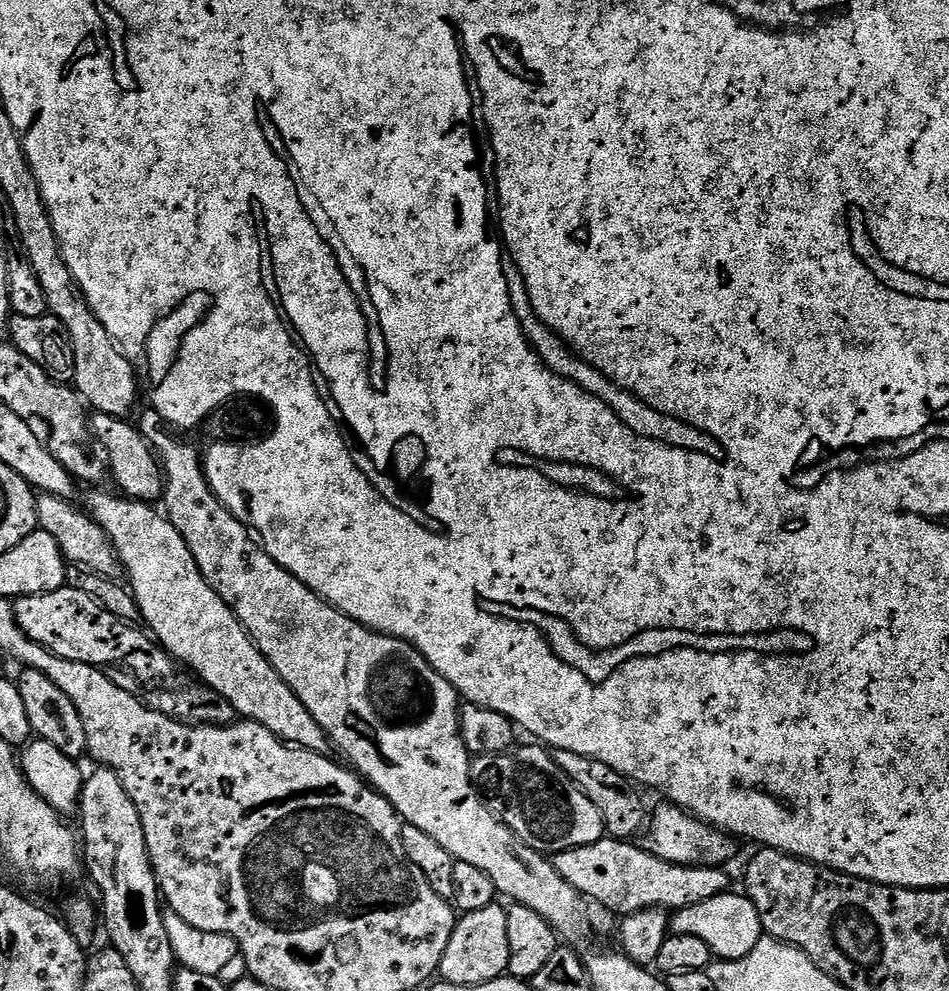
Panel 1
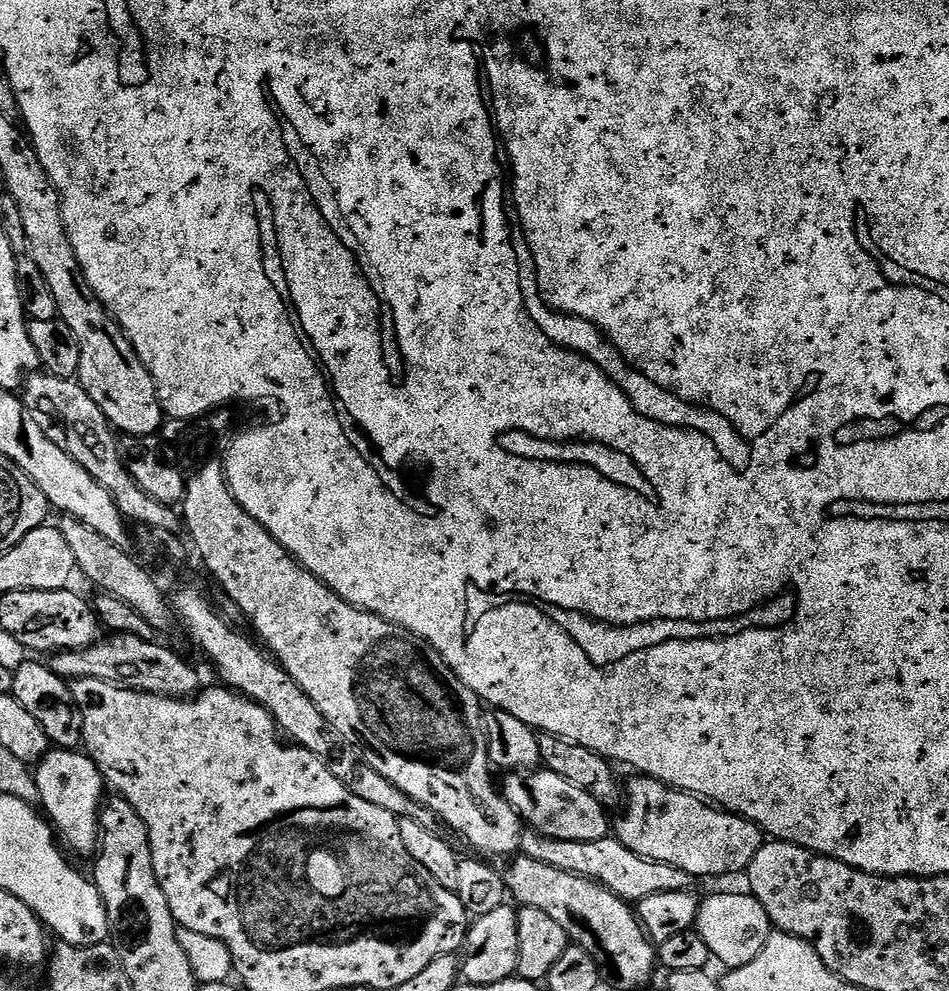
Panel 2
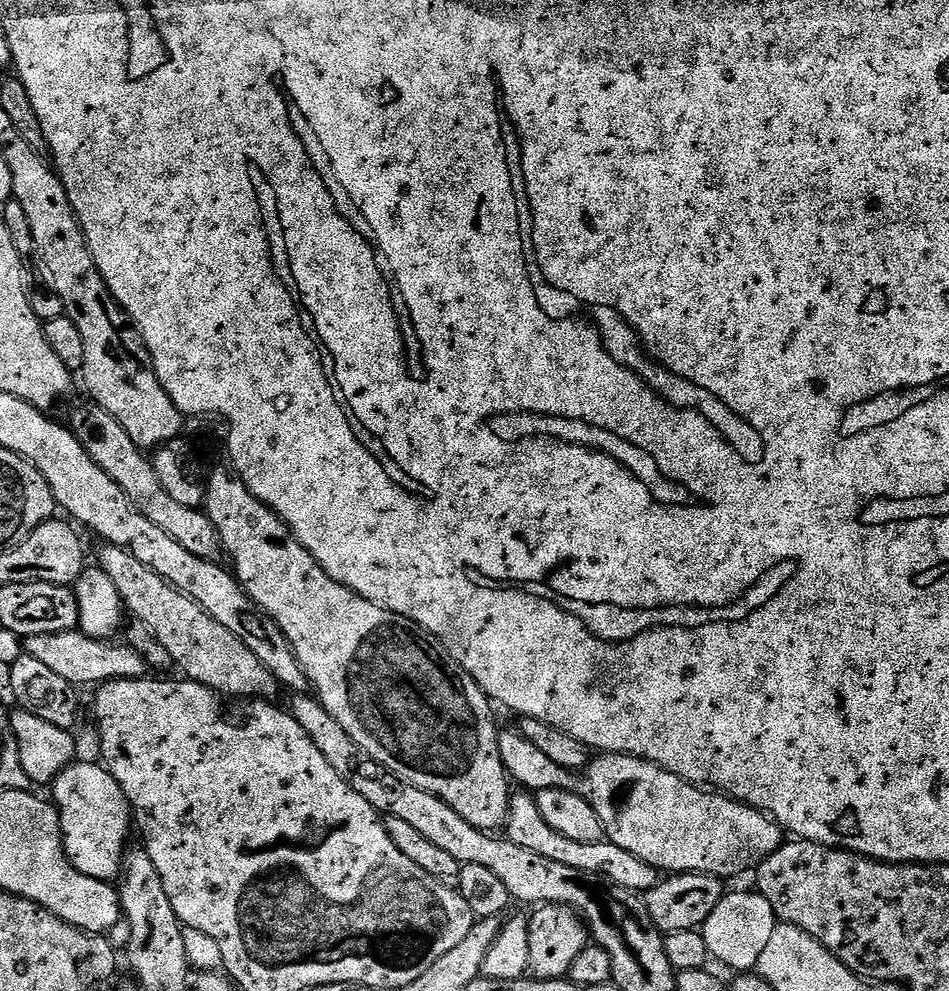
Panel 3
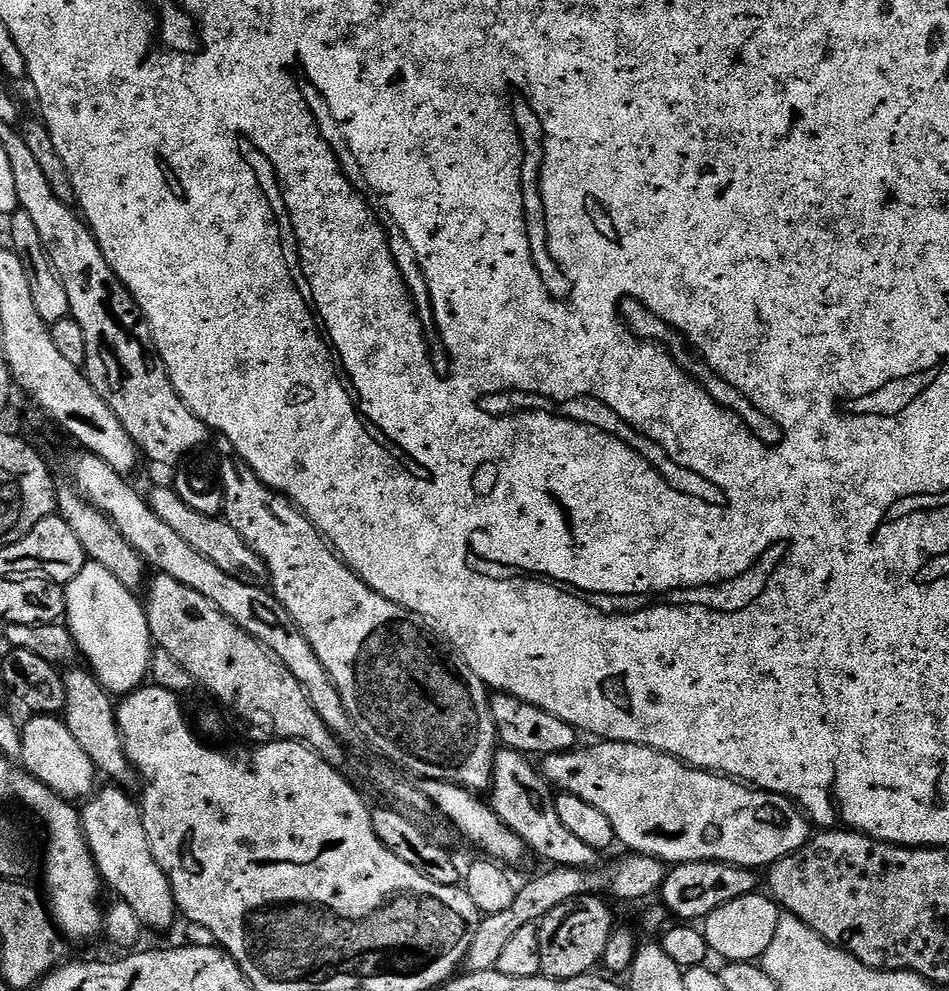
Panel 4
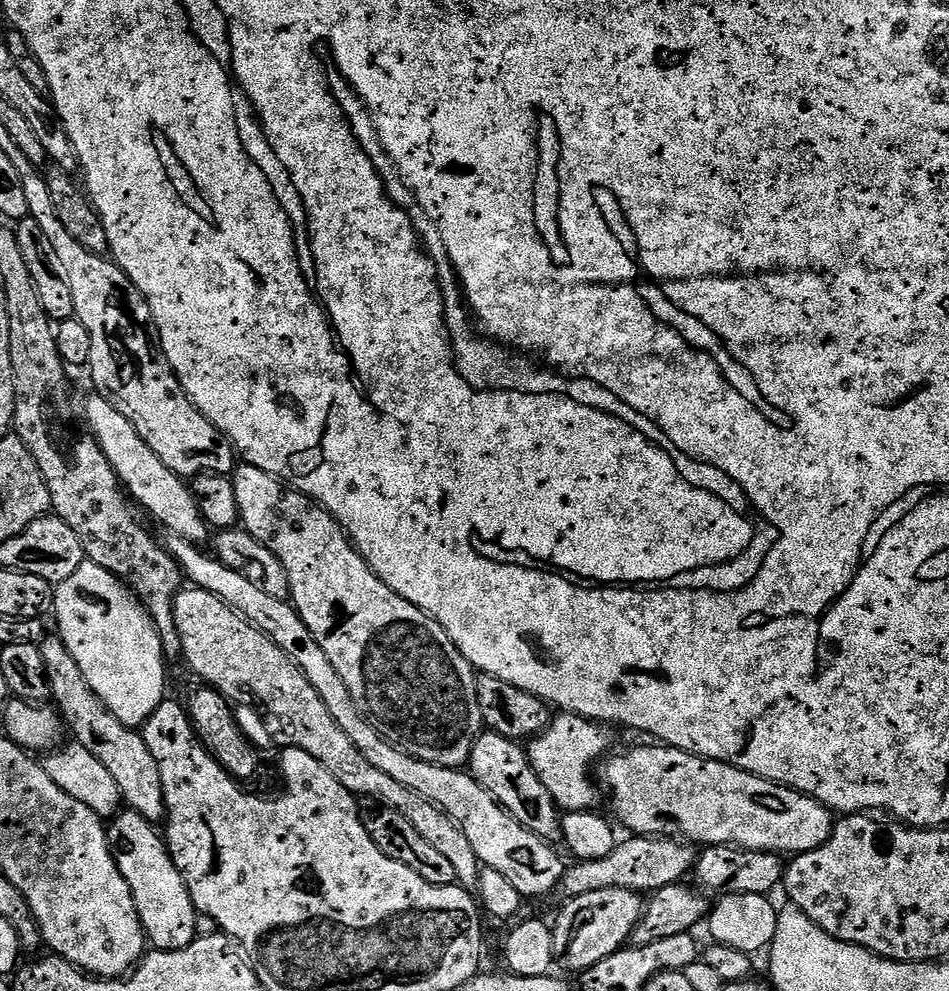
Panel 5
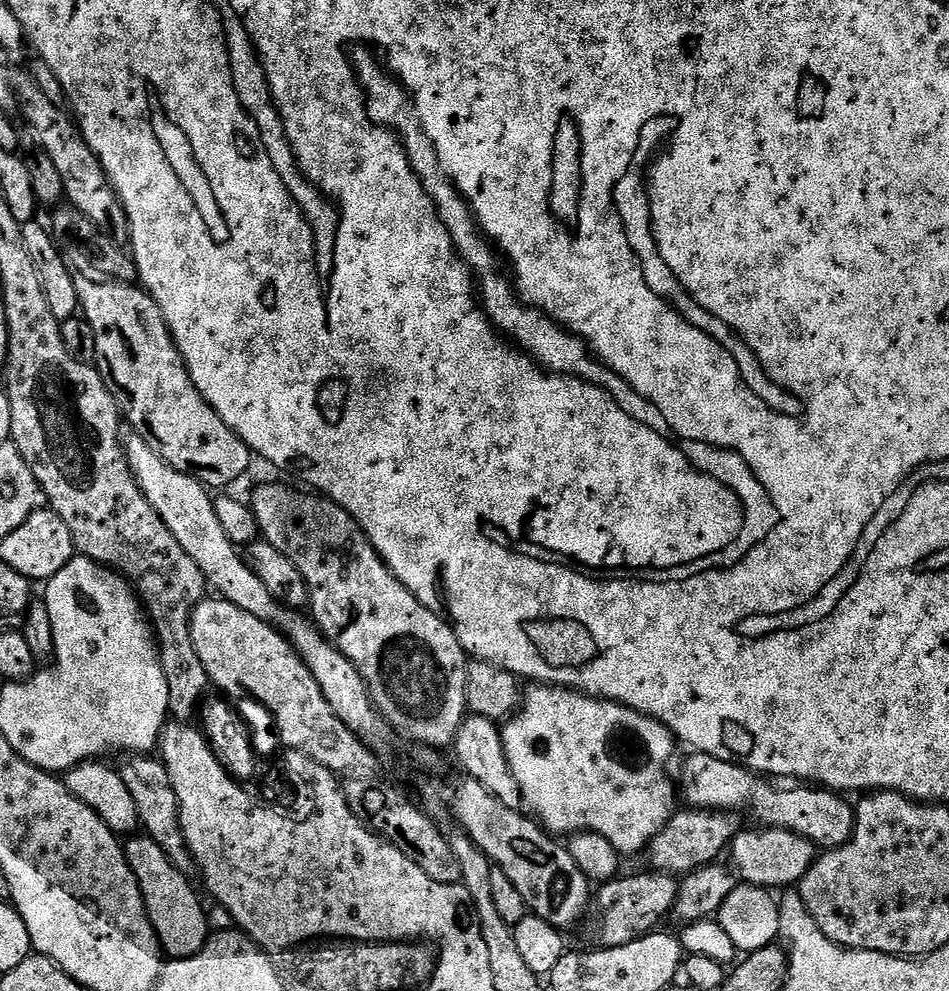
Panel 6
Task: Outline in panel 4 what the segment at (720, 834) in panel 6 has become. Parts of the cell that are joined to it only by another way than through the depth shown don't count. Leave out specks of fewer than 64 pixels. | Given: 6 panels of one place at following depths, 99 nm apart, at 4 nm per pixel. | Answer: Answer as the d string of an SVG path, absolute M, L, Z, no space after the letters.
M624 854L621 860L614 864L605 863L594 868L561 868L553 867L552 872L544 872L533 880L521 883L516 890L513 904L498 914L484 916L478 930L474 934L474 942L470 942L466 968L469 972L490 972L495 969L498 958L502 958L502 949L506 947L527 924L539 925L540 921L554 910L554 906L562 906L579 896L589 894L604 894L609 888L622 900L644 900L647 896L655 897L664 887L664 879L669 874L663 860L656 860L652 856L638 856Z

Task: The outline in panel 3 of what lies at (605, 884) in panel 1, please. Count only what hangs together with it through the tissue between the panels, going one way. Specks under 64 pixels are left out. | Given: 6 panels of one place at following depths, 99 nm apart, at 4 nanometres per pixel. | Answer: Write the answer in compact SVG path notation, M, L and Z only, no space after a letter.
M520 790L511 797L508 805L508 823L506 825L506 839L514 842L514 846L523 846L526 850L534 850L534 854L542 854L542 858L550 858L553 862L562 862L562 866L574 866L574 870L586 870L590 874L603 876L605 880L612 880L626 890L643 894L649 892L658 883L658 870L642 858L634 858L630 850L622 850L622 846L614 846L607 842L598 844L579 844L574 838L566 838L558 834L542 818L542 810L538 810L535 795Z

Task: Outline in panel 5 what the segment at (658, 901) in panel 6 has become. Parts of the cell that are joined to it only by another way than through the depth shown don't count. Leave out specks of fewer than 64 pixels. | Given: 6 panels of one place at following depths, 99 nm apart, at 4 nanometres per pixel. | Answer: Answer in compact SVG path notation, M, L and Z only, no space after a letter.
M611 888L610 890L590 890L581 896L571 897L567 903L568 905L557 914L556 924L551 925L554 938L554 958L559 967L562 966L573 974L579 974L590 966L602 962L602 958L610 958L610 954L620 951L631 941L634 926L638 926L644 913L646 900L641 893Z

